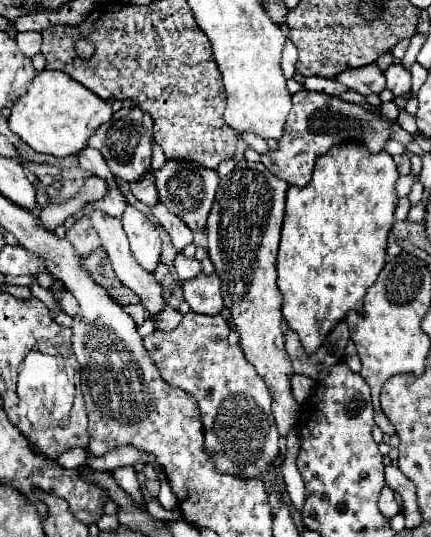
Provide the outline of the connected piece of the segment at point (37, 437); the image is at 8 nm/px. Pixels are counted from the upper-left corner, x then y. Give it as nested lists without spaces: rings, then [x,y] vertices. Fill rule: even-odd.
[[[74,391],[74,407],[70,407],[70,415],[66,415],[58,427],[42,427],[42,431],[34,431],[34,427],[18,429],[24,437],[28,435],[28,439],[36,443],[50,459],[56,459],[72,447],[88,447],[88,419],[82,391]]]

